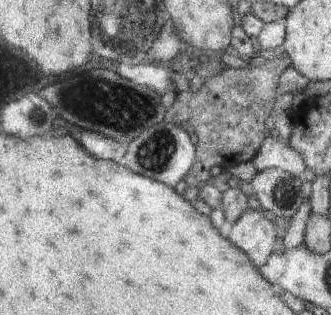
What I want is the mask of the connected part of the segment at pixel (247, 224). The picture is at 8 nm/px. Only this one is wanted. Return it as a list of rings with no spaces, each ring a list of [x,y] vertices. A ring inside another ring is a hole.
[[[251,208],[233,224],[233,229],[229,232],[229,240],[237,246],[256,266],[262,268],[270,258],[275,244],[275,232],[273,224],[265,220],[261,212]]]

